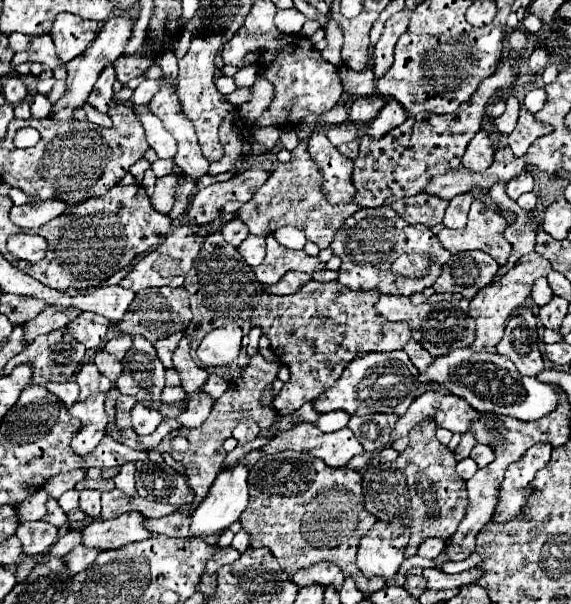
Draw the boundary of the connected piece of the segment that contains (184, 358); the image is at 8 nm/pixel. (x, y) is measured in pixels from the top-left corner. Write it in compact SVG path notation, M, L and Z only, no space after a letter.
M185 335L173 353L173 365L175 365L177 373L181 375L181 383L183 383L185 393L195 393L205 385L209 373L191 359L189 349L191 349L191 343Z

